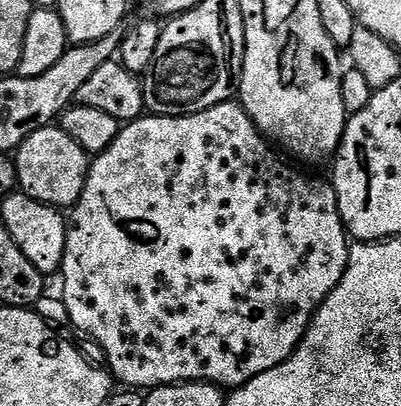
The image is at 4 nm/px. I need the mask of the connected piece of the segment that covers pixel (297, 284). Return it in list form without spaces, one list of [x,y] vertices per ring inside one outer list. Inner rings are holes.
[[[229,101],[193,115],[145,114],[123,124],[112,144],[91,160],[82,197],[70,211],[62,268],[62,298],[68,310],[69,324],[73,328],[76,326],[81,336],[102,345],[107,370],[119,382],[121,379],[125,388],[151,389],[193,381],[215,383],[221,389],[242,387],[254,377],[282,365],[295,353],[308,332],[312,316],[342,281],[348,264],[350,236],[340,216],[335,187],[331,182],[311,179],[287,167],[272,150],[273,144],[260,134],[239,102]]]

